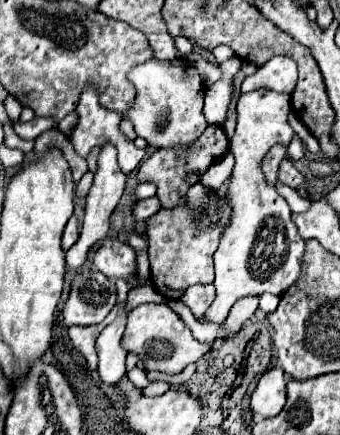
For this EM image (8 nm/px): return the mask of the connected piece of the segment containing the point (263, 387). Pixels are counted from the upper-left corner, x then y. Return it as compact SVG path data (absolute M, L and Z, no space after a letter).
M280 366L270 368L258 380L258 388L252 392L250 408L258 418L278 416L286 404L286 376Z

